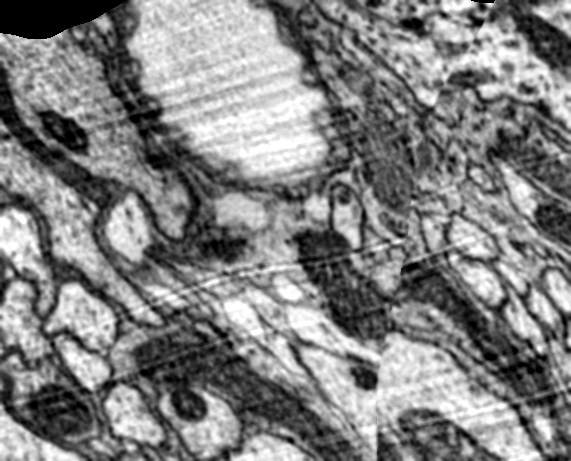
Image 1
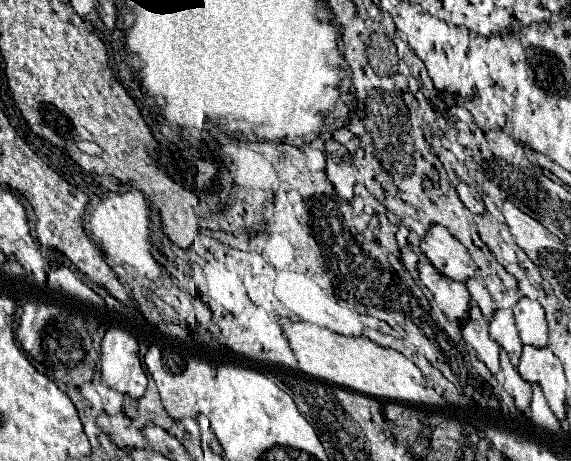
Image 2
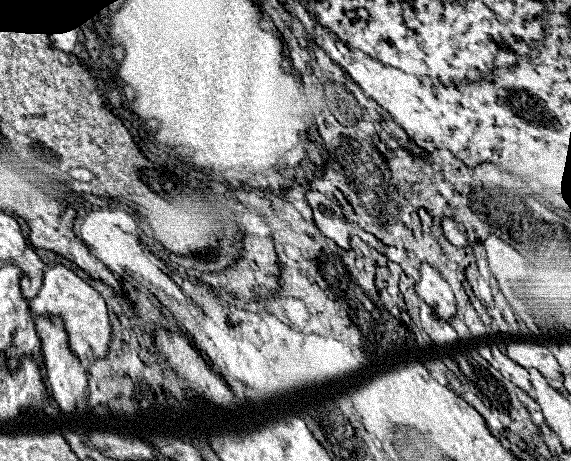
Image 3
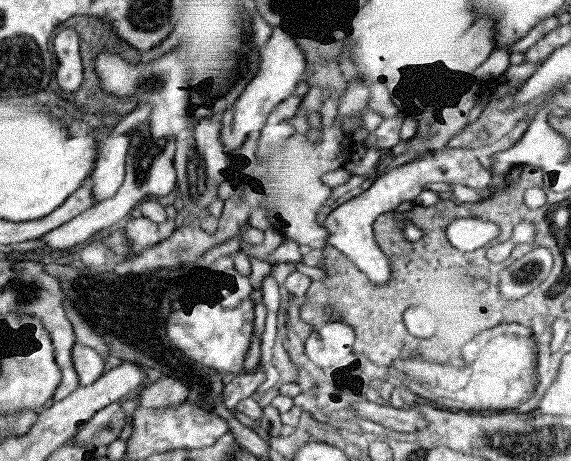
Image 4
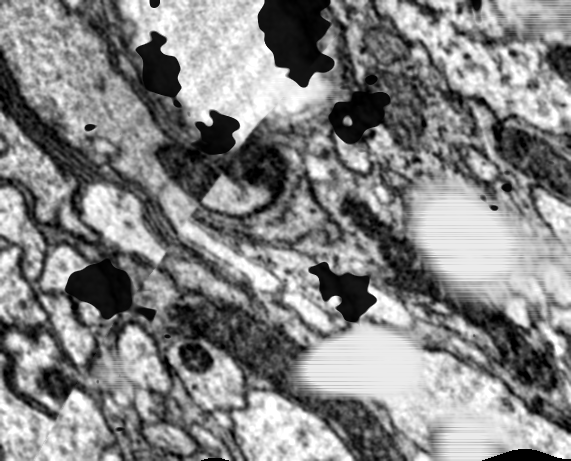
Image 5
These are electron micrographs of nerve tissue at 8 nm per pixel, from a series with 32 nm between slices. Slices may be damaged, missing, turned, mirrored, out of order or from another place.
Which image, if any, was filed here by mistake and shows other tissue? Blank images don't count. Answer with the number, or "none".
4

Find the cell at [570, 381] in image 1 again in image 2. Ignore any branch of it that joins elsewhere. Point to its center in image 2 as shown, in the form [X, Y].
[521, 392]

